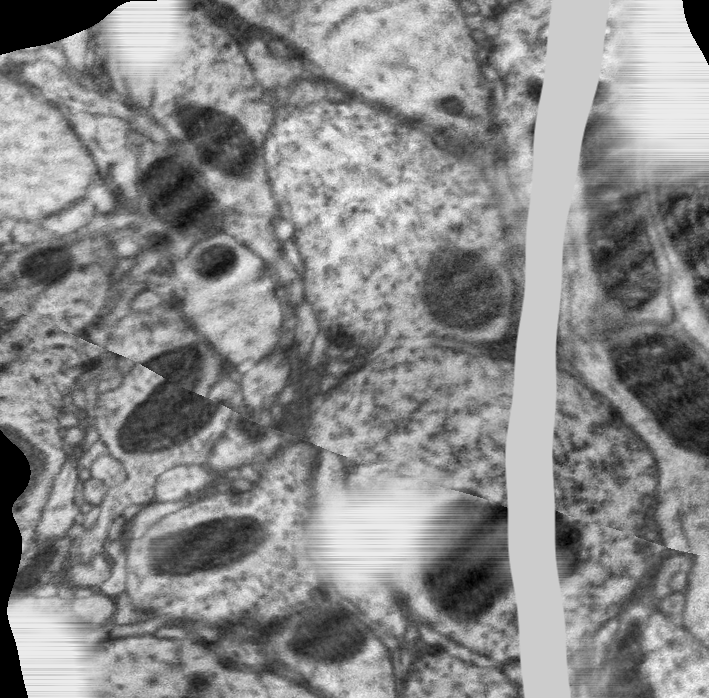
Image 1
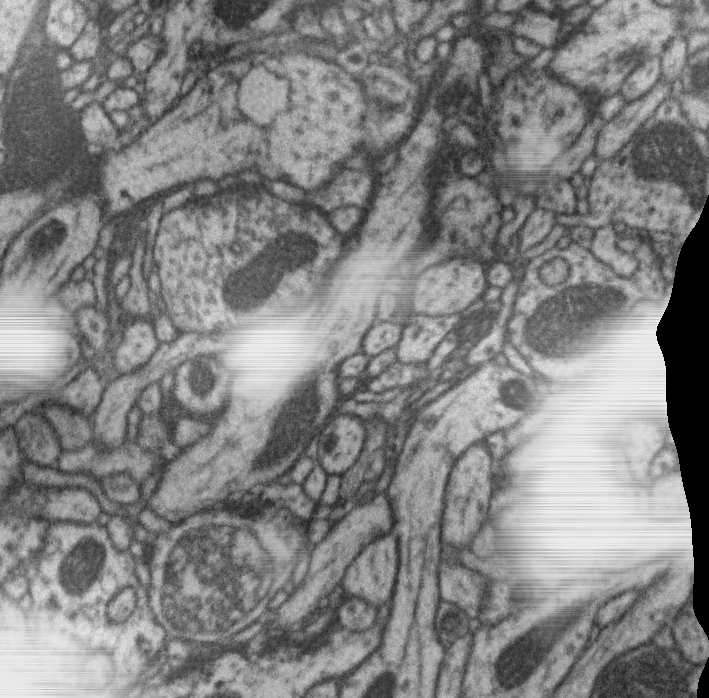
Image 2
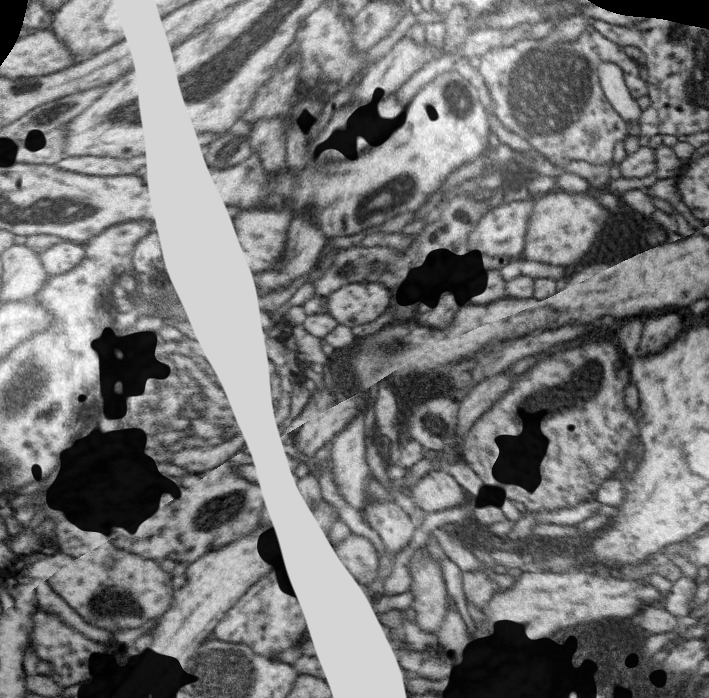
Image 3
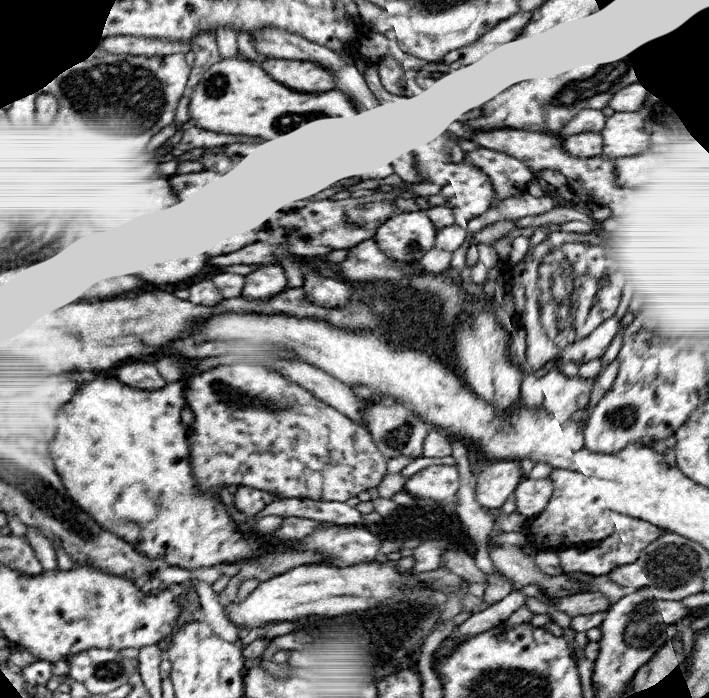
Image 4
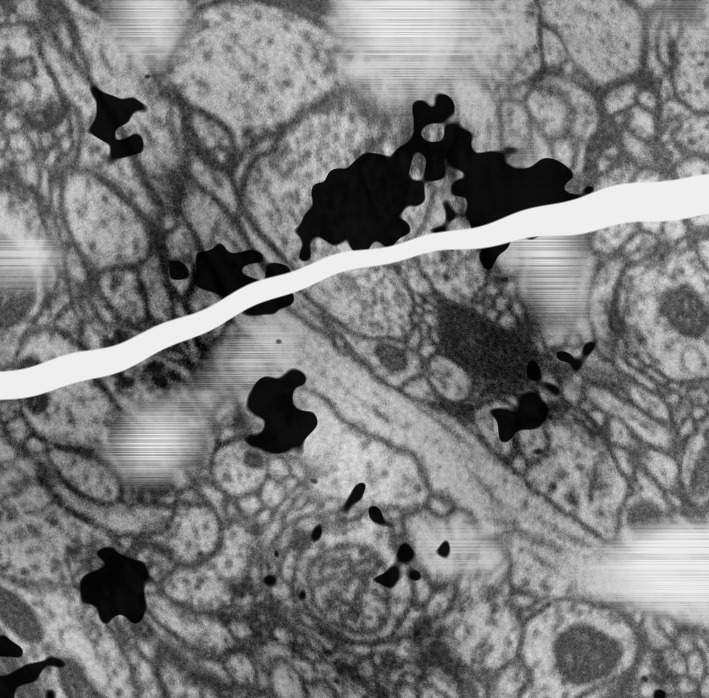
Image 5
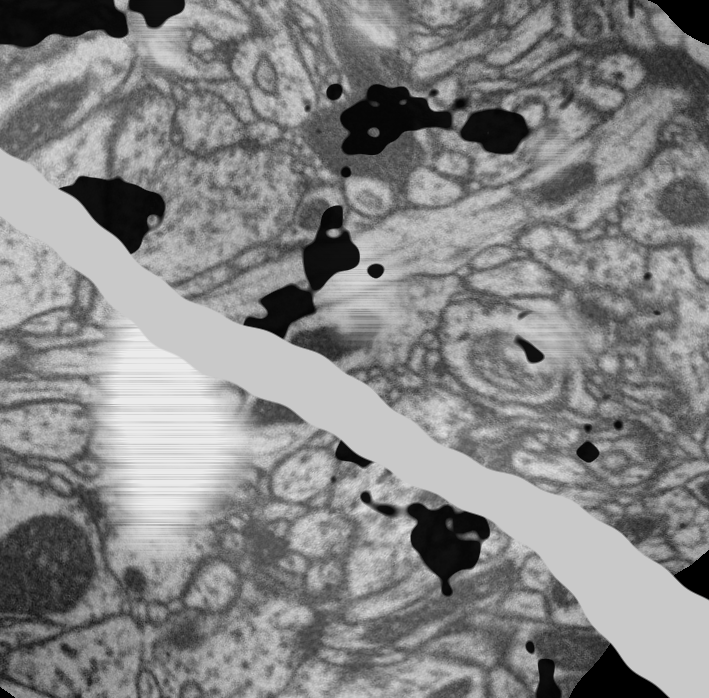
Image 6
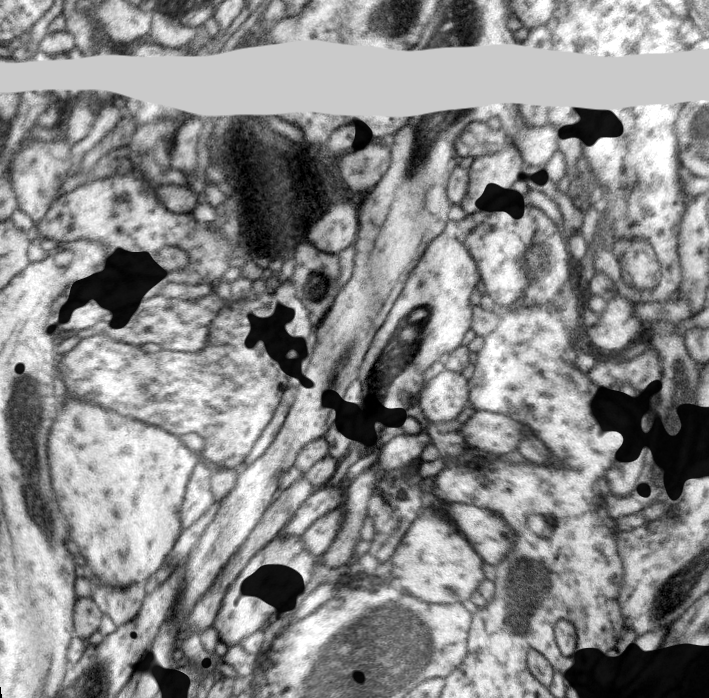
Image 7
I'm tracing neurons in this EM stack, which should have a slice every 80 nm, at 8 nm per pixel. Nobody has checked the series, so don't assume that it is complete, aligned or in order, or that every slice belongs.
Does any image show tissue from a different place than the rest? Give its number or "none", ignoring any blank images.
1

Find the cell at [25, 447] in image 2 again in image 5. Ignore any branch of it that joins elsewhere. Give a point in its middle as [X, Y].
[531, 439]

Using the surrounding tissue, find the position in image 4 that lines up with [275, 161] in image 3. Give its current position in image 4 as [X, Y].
[387, 64]

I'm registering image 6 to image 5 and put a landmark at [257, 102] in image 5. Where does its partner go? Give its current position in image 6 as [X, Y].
[51, 277]

